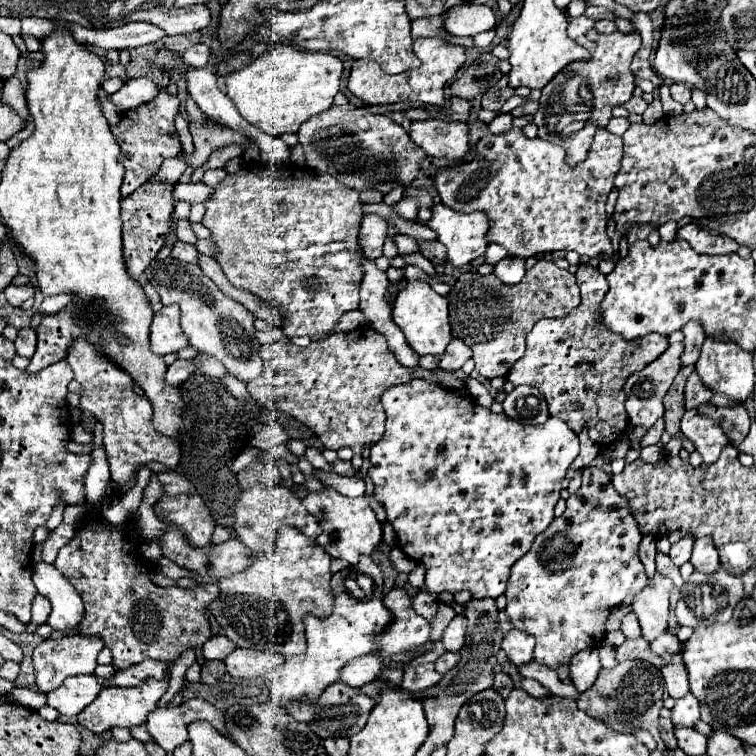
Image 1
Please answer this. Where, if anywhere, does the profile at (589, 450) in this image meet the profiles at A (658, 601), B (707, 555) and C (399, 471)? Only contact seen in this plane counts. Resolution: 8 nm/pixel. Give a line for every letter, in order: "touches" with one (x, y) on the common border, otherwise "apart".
A: apart
B: apart
C: touches (576, 456)

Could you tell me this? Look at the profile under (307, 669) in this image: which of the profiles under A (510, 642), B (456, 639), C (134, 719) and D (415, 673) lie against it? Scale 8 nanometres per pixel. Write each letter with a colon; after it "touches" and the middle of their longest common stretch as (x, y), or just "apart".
A: apart
B: apart
C: apart
D: apart

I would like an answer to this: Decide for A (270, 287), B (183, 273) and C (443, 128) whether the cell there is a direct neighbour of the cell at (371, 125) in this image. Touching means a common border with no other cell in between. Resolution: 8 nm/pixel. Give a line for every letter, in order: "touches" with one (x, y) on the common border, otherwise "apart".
A: touches (335, 178)
B: apart
C: touches (416, 143)

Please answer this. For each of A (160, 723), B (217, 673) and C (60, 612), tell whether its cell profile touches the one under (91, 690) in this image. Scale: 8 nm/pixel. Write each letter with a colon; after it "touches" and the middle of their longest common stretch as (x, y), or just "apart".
A: apart
B: apart
C: apart

